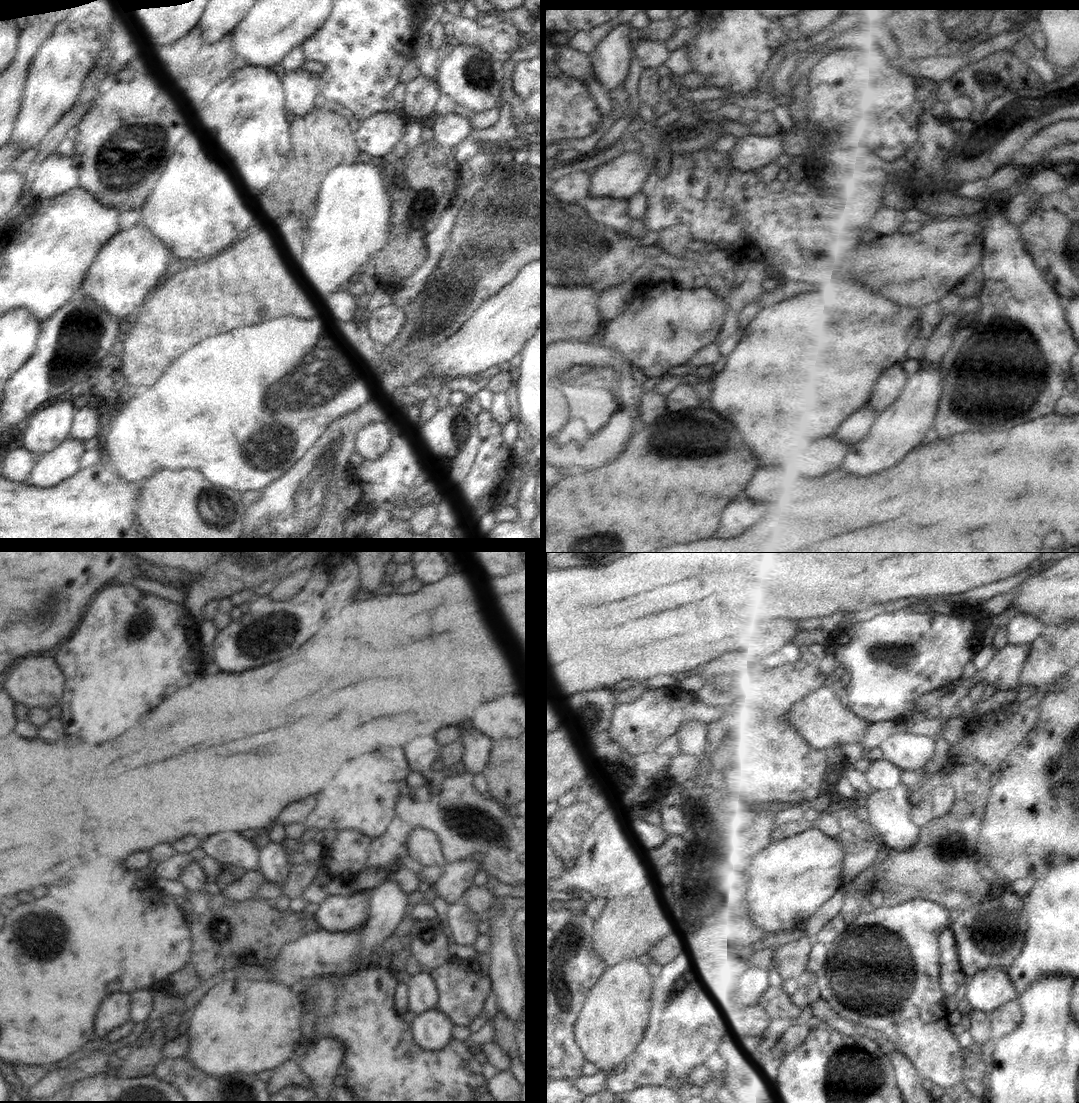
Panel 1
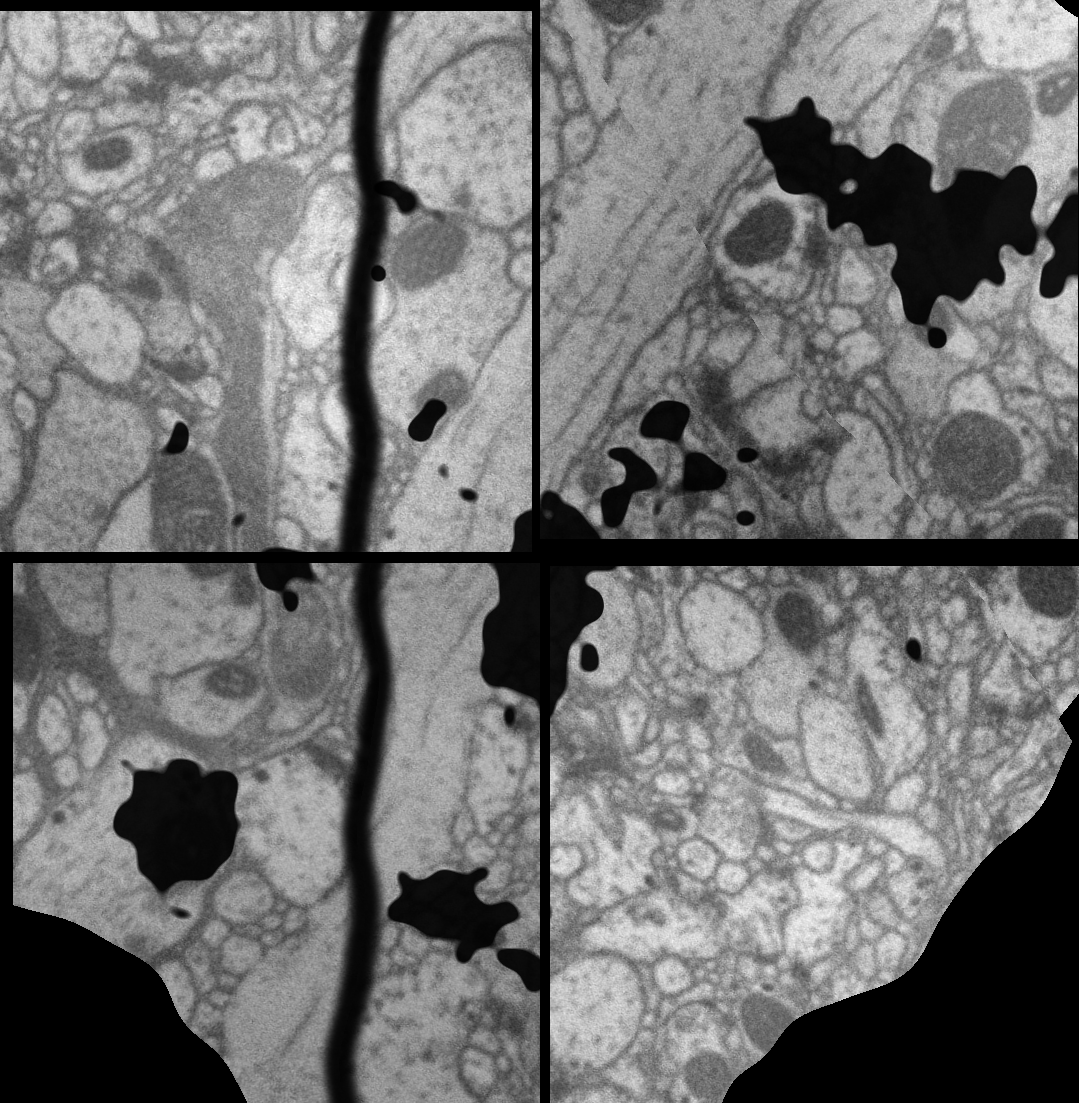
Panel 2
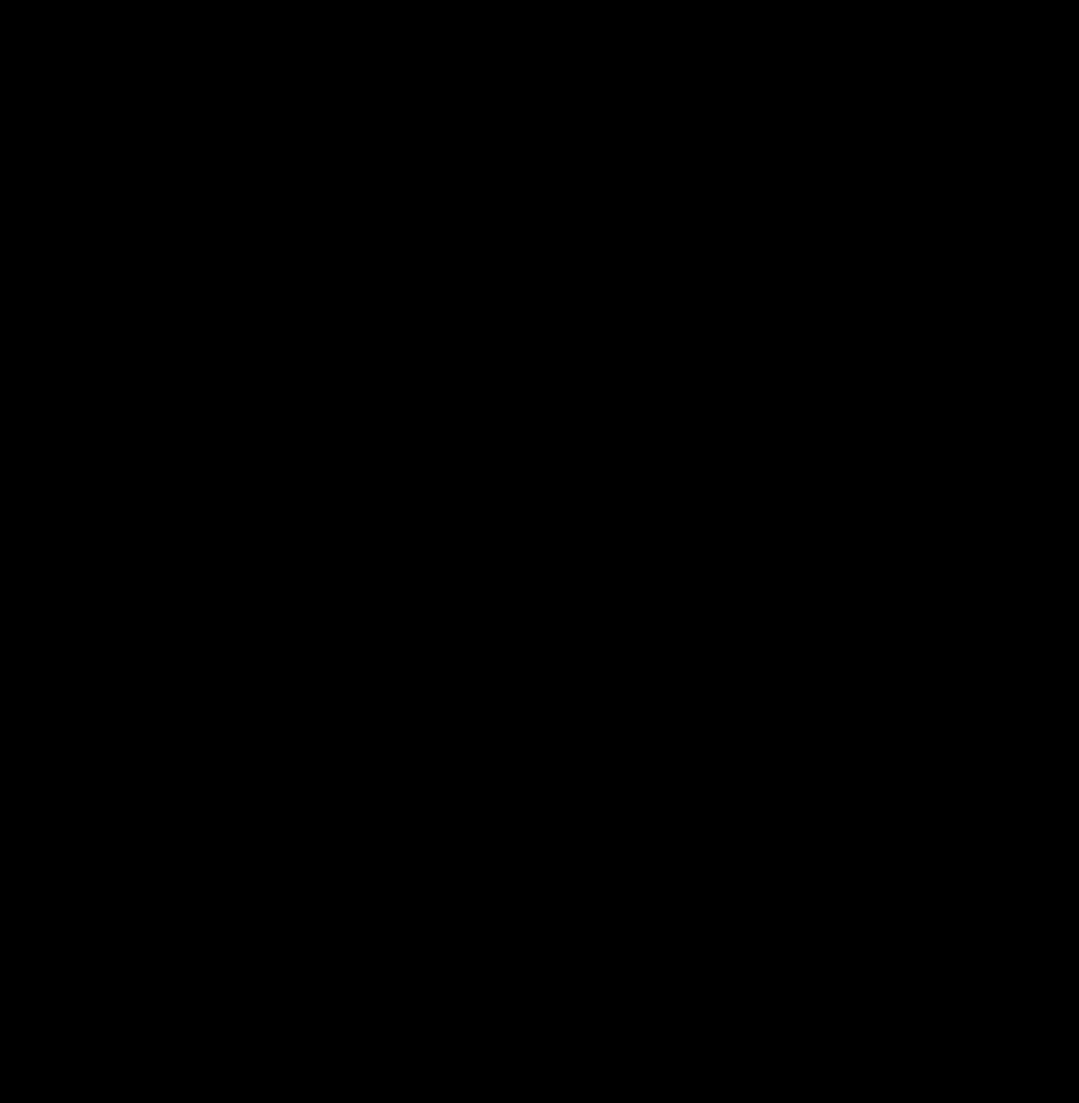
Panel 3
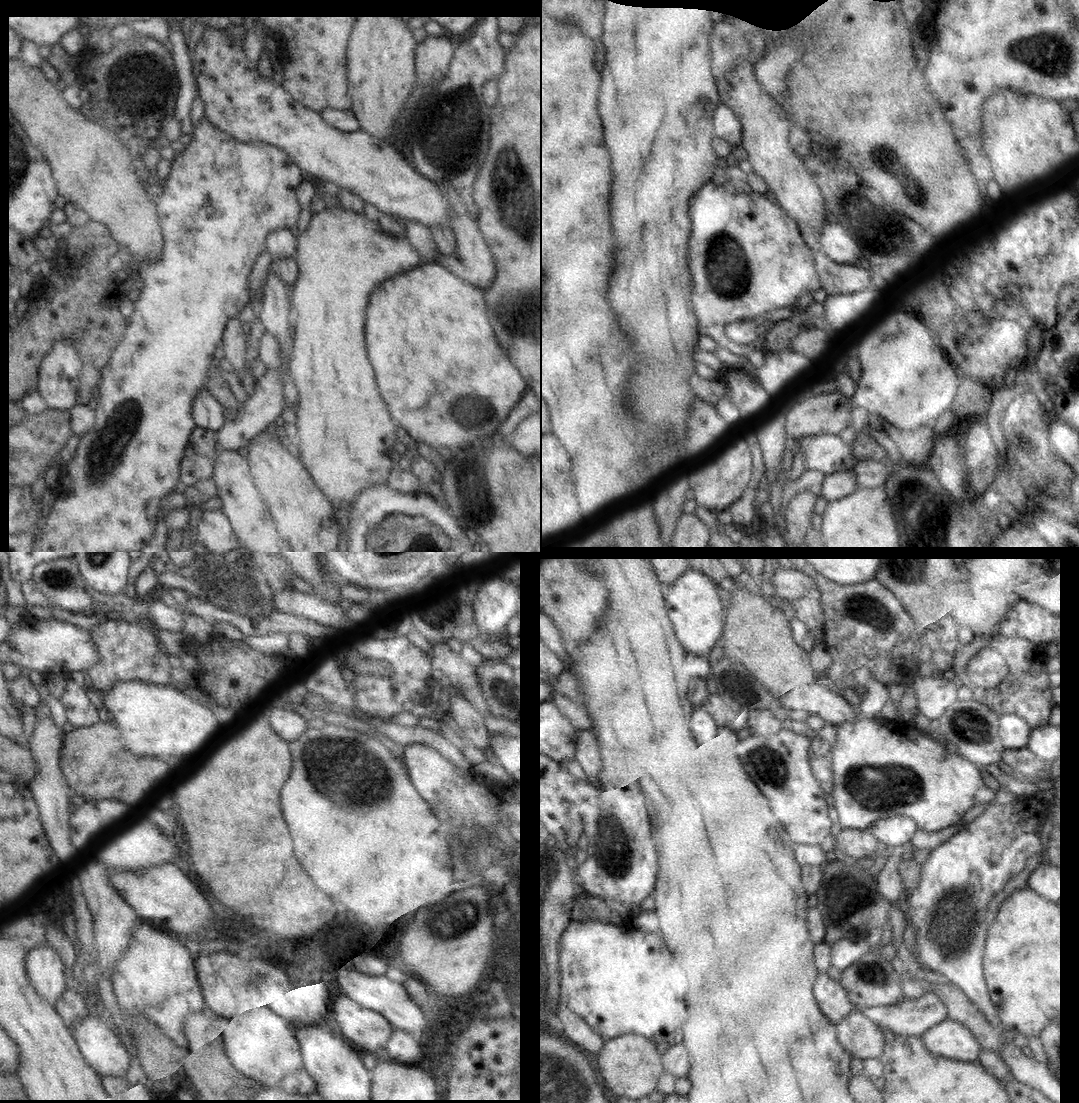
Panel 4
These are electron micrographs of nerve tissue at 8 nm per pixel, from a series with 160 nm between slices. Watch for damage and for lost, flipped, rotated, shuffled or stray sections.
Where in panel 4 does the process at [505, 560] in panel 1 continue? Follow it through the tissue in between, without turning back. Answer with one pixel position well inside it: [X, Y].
[497, 599]

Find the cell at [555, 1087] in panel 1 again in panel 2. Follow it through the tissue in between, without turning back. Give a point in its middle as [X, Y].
[811, 929]

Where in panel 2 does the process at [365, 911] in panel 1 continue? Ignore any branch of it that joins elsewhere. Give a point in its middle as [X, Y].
[565, 861]

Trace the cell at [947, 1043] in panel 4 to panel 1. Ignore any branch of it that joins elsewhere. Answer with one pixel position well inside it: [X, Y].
[114, 1008]

